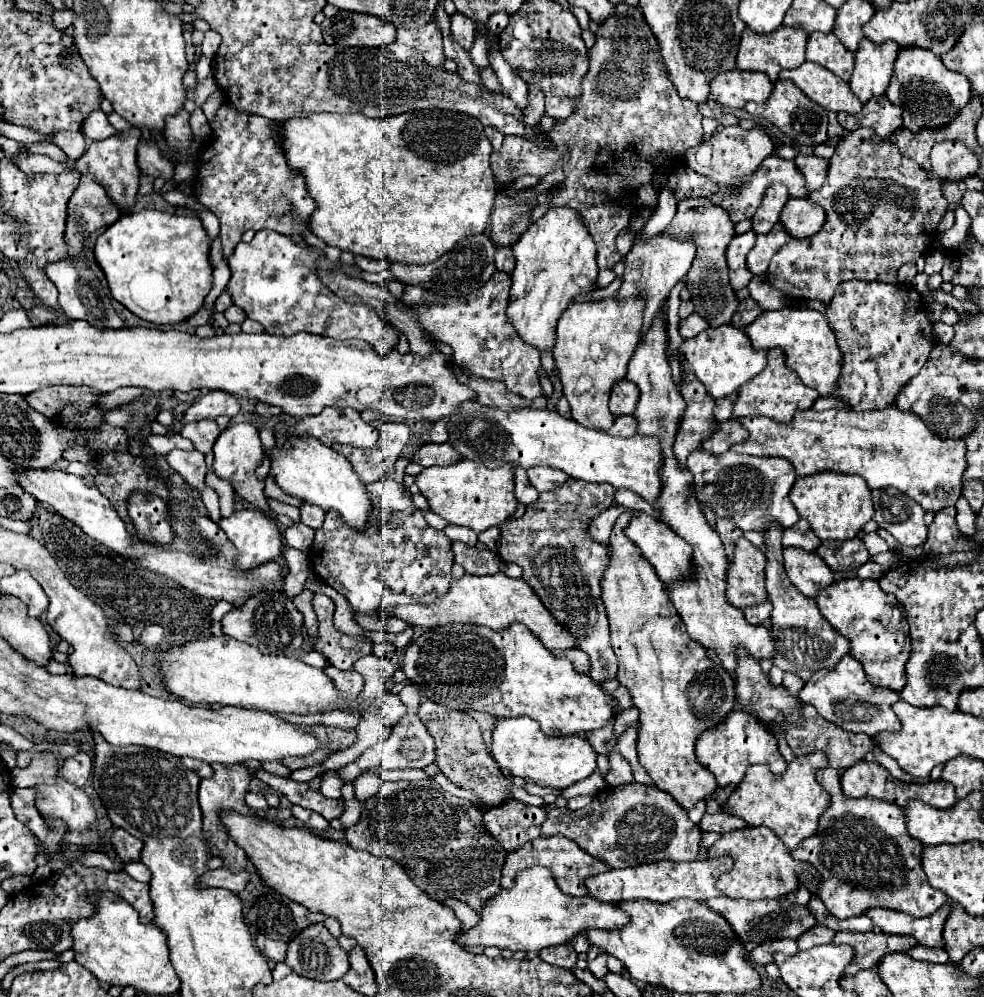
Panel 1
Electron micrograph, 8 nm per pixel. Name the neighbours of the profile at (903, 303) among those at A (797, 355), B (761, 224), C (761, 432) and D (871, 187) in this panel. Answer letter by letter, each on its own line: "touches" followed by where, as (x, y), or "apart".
A: touches (838, 349)
B: apart
C: touches (869, 409)
D: touches (859, 280)

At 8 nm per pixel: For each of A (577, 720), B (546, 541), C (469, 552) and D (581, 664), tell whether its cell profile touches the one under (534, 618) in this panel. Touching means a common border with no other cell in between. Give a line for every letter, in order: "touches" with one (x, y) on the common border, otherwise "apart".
A: touches (494, 629)
B: touches (549, 611)
C: touches (482, 575)
D: touches (563, 649)

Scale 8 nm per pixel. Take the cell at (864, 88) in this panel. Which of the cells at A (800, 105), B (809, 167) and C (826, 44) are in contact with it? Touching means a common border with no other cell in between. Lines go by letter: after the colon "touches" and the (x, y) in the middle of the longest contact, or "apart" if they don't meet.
A: apart
B: apart
C: touches (853, 67)

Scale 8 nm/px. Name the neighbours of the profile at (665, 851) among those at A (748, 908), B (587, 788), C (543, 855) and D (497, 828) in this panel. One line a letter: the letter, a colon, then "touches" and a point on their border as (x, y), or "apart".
A: apart
B: touches (599, 791)
C: touches (578, 845)
D: touches (544, 820)

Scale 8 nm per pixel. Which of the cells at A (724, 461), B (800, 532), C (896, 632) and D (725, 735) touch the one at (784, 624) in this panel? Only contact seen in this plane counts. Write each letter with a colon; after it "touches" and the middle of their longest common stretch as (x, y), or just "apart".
A: touches (775, 522)
B: touches (781, 539)
C: touches (831, 625)
D: apart

